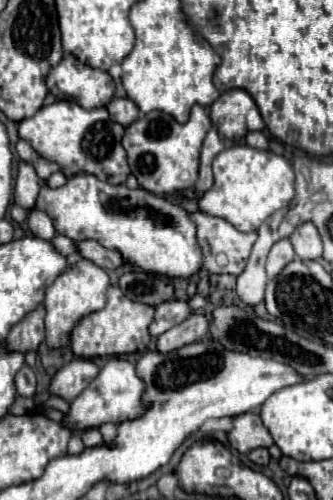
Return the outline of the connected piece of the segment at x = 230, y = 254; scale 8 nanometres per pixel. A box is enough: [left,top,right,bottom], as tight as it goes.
[190,210,256,276]

